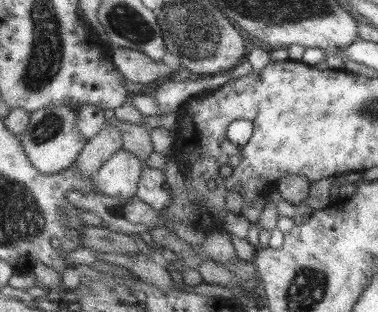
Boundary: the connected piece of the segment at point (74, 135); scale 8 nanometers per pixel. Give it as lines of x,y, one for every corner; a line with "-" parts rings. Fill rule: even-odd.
48,105
31,113
26,130
18,138
35,170
44,175
59,175
72,164
86,139
75,127
76,119
77,109
64,105

